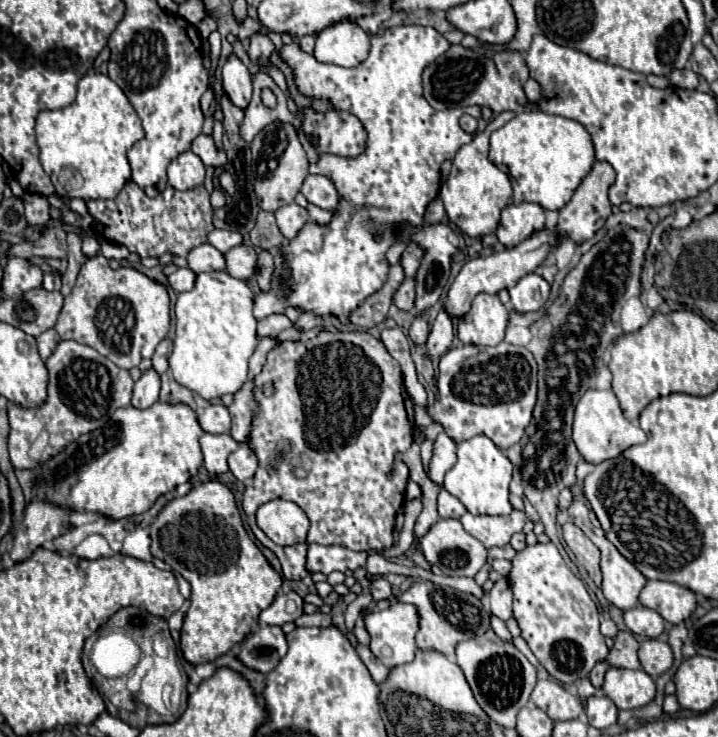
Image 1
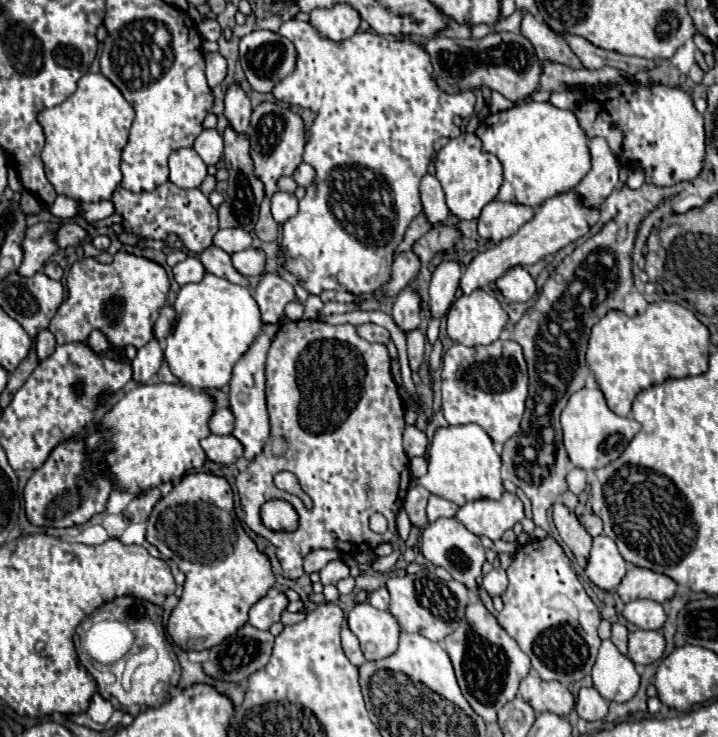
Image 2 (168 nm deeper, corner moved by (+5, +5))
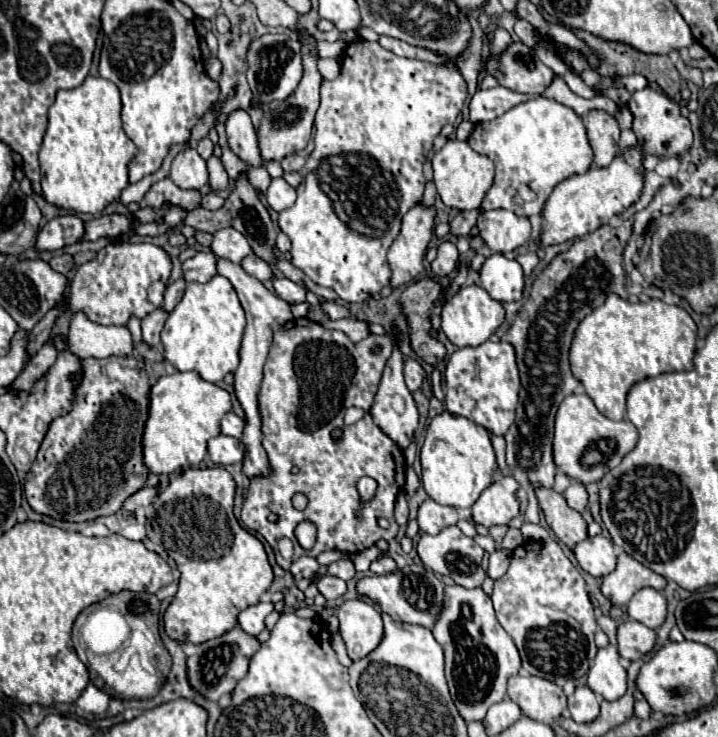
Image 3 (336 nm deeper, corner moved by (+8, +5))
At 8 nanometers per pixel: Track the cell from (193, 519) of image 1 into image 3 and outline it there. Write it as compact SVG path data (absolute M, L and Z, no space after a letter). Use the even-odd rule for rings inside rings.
M219 466L183 470L157 498L155 520L161 528L161 540L169 556L175 560L177 570L181 572L179 592L165 610L165 632L171 640L201 644L229 632L237 624L237 614L247 606L257 604L261 594L267 592L273 582L273 570L269 566L263 544L245 528L241 528L233 516L233 496L235 480L225 468Z

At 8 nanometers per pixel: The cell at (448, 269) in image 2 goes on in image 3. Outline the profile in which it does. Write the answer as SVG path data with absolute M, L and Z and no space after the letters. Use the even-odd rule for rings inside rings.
M441 242L437 250L439 250L439 254L437 254L435 262L431 264L435 276L439 276L439 274L443 276L443 274L449 274L451 270L455 270L457 262L459 262L459 252L457 252L455 244L453 242Z

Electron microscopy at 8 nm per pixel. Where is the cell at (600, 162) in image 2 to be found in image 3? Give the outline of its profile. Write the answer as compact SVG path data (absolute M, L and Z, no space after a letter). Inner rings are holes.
M591 110L583 116L589 142L595 154L595 166L609 166L619 152L619 124L605 110Z

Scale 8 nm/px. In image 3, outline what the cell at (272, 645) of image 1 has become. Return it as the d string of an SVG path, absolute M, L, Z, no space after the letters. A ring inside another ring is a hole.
M239 626L231 628L219 638L213 638L209 642L203 642L195 648L195 654L187 658L187 678L189 686L203 694L207 700L219 700L225 694L231 694L237 686L237 682L247 674L247 666L251 656L259 650L257 638L245 634Z

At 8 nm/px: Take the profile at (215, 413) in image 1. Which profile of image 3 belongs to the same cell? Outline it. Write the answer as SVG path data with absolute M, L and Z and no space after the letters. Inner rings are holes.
M229 412L223 422L221 422L221 432L227 434L227 436L233 436L233 438L241 438L243 434L243 428L245 428L245 420L239 418L237 414Z

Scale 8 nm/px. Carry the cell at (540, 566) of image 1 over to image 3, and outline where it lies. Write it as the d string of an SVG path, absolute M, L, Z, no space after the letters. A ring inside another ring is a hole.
M555 540L525 542L519 548L515 548L509 570L495 580L491 600L493 600L493 608L499 624L513 638L521 654L523 668L529 674L551 680L557 686L563 686L567 680L577 680L587 674L589 664L597 654L597 646L595 646L597 622L593 614L593 604L587 596L583 576L577 572L571 560L563 554L561 546Z

